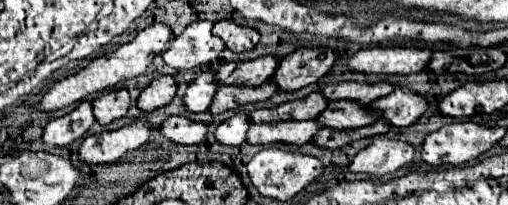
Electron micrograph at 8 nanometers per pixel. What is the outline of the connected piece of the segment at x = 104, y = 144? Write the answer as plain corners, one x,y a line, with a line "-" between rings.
134,121
118,131
106,131
100,135
90,135
82,141
78,155
86,165
104,165
118,161
124,153
142,147
148,141
150,125
146,121

